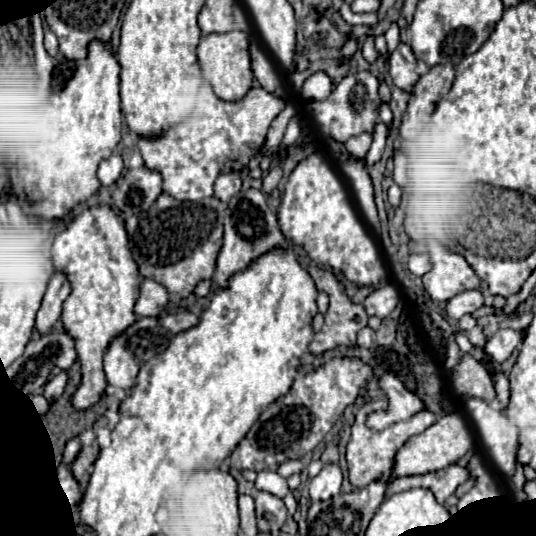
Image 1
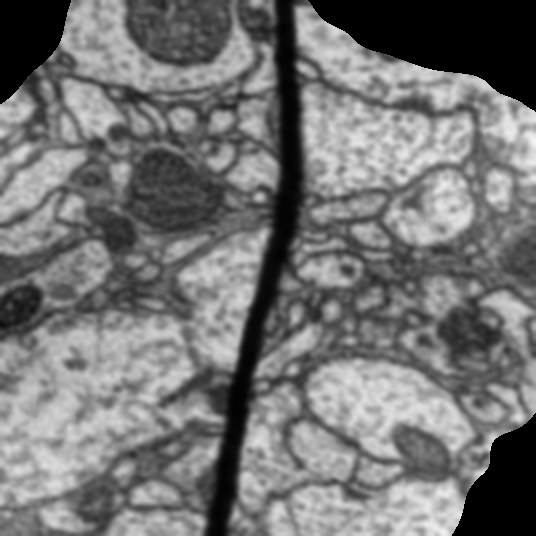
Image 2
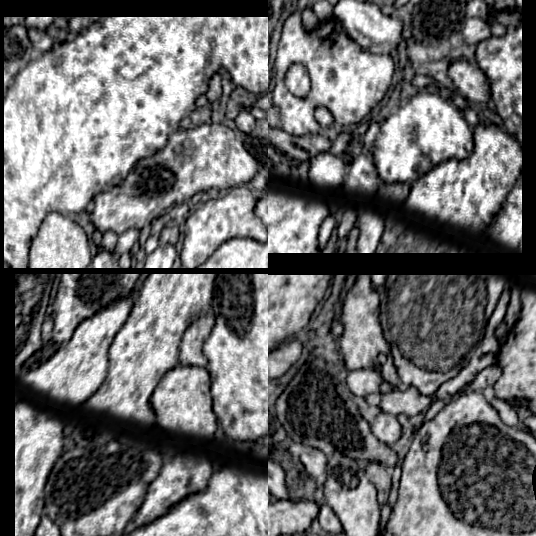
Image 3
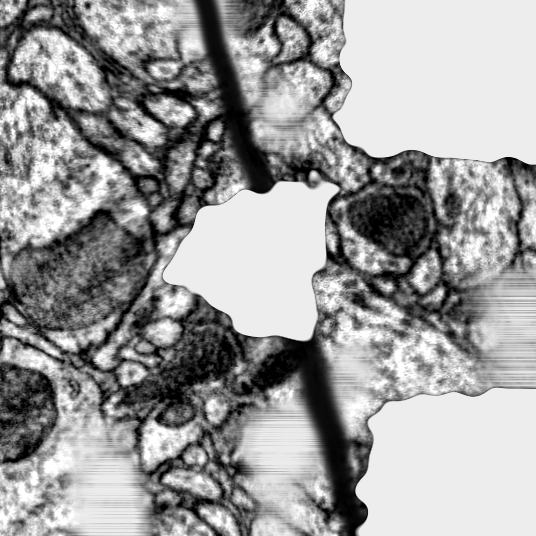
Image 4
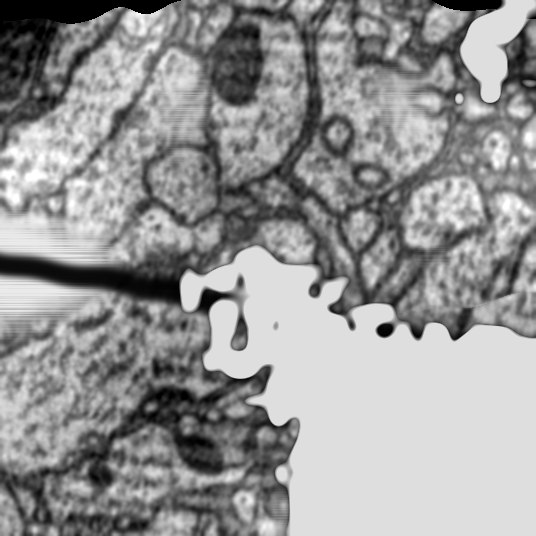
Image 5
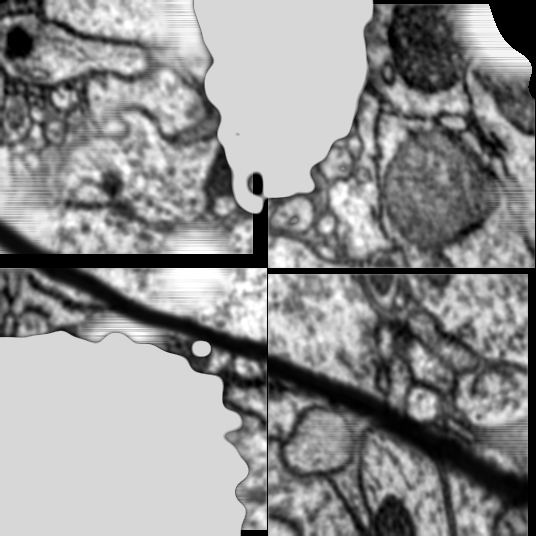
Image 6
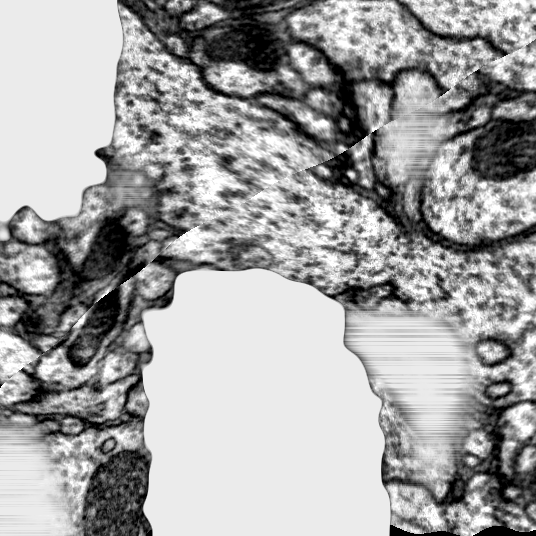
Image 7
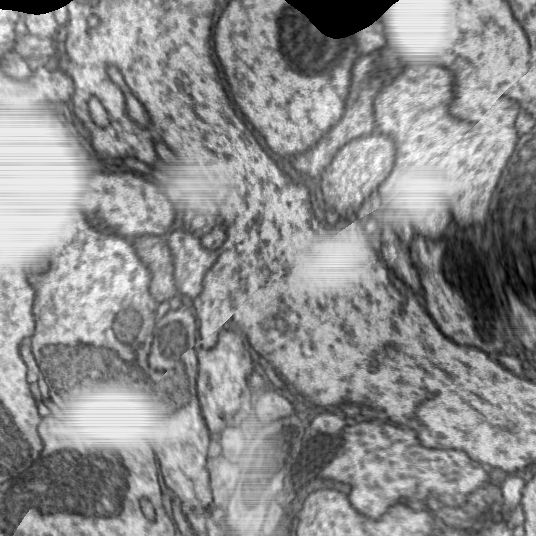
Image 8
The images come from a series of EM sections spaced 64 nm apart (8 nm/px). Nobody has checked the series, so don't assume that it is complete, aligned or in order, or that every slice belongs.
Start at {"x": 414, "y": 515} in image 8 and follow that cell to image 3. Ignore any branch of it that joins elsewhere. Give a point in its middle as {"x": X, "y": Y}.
{"x": 201, "y": 234}

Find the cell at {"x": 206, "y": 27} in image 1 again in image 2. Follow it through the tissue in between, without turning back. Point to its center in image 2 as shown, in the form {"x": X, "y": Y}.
{"x": 372, "y": 474}

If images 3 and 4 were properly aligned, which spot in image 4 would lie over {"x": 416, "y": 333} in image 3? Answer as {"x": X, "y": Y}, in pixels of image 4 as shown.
{"x": 91, "y": 293}

